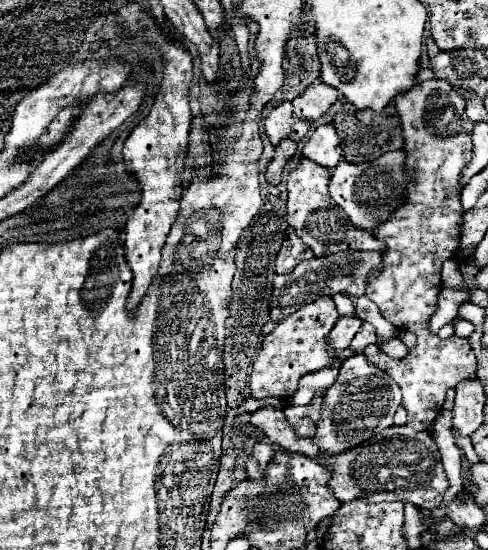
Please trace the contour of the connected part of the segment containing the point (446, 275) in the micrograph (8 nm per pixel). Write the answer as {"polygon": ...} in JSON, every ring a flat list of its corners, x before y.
{"polygon":[[448,260,442,266,442,280,444,280,444,286,450,286,450,288,458,288,462,284,462,276,460,276,454,260]]}

